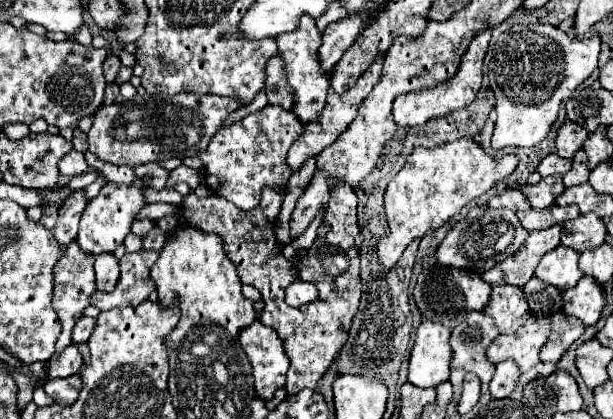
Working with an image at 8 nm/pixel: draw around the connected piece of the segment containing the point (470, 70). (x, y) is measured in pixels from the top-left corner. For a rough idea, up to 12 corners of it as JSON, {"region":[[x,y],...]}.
{"region":[[480,31],[452,79],[400,95],[400,127],[468,107],[482,85],[490,31]]}

